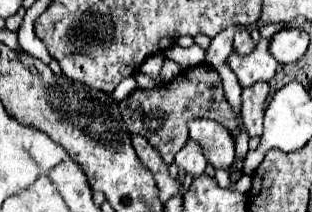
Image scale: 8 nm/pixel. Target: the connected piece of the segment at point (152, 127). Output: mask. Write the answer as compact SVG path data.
M209 64L187 68L179 76L175 76L175 80L169 80L163 86L151 90L141 90L141 88L133 90L125 100L119 102L119 112L127 130L147 138L147 142L159 150L167 166L173 162L175 154L185 146L187 122L193 118L211 118L223 124L233 138L237 138L241 132L239 114L231 108L231 104L223 94L219 72Z

